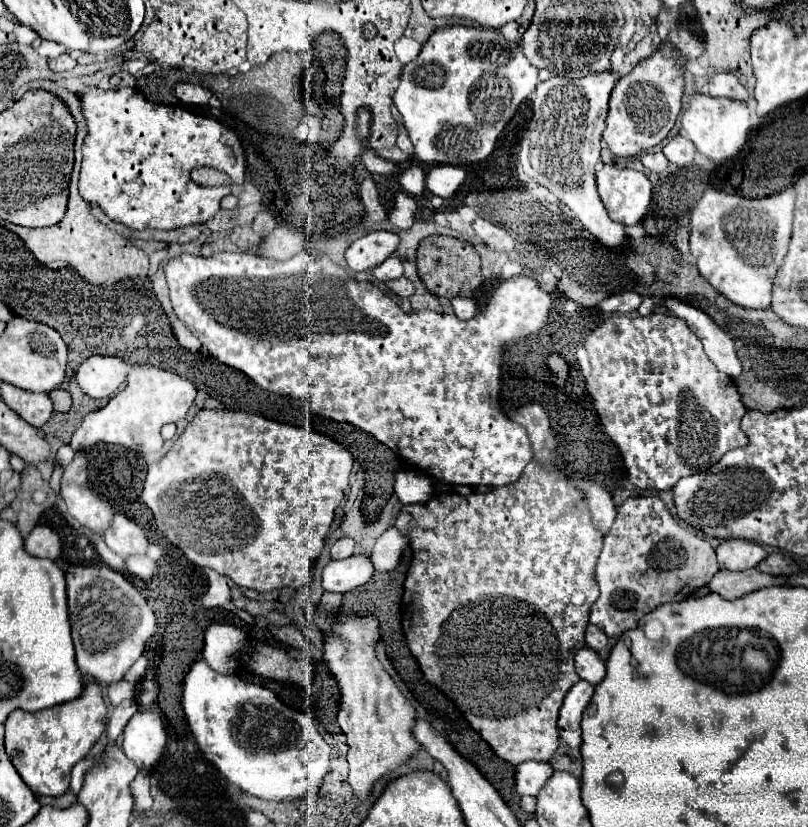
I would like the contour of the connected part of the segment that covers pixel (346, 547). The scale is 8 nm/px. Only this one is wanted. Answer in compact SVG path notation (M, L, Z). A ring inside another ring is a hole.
M341 538L331 546L331 558L333 560L345 560L347 556L355 554L355 542L351 538Z

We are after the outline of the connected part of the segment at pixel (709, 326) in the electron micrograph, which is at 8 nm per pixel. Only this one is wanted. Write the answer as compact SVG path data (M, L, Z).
M667 298L665 304L675 316L683 318L689 324L689 328L695 332L695 336L703 342L705 354L709 356L709 360L715 362L715 366L721 372L725 372L729 378L737 380L743 370L741 370L741 362L735 354L733 340L701 310L689 306L685 302L673 300L673 298Z

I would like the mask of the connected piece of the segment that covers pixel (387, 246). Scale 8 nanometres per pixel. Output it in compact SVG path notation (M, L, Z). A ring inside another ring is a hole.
M375 230L355 240L345 252L347 266L355 272L371 270L391 256L399 246L399 236L389 230Z

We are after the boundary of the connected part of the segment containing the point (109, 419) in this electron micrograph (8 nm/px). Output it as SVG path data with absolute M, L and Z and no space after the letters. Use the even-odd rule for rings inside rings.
M113 356L87 358L79 366L75 378L79 388L87 396L111 396L105 408L89 412L85 416L83 424L71 438L71 446L75 450L107 442L107 444L121 444L137 454L157 452L163 448L161 426L183 420L197 395L195 392L197 389L189 380L173 372L163 372L153 366L127 366Z

